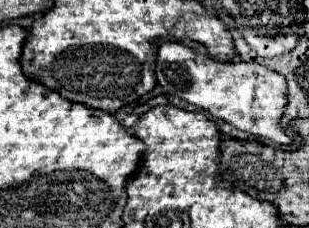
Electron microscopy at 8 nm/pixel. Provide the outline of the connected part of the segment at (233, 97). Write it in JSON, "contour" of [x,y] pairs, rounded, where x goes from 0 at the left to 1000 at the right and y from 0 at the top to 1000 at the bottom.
{"contour":[[[502,184],[508,211],[508,360],[528,386],[528,404],[540,412],[566,412],[586,439],[605,439],[631,465],[644,465],[650,482],[683,491],[696,518],[728,526],[741,544],[754,544],[767,570],[793,570],[819,596],[851,596],[864,614],[877,614],[883,632],[942,632],[942,605],[922,596],[922,579],[903,553],[903,518],[916,500],[916,465],[929,456],[929,421],[922,421],[922,342],[883,307],[871,307],[864,289],[845,289],[832,272],[696,272],[676,254],[670,219],[650,193],[605,202],[592,184]]]}

